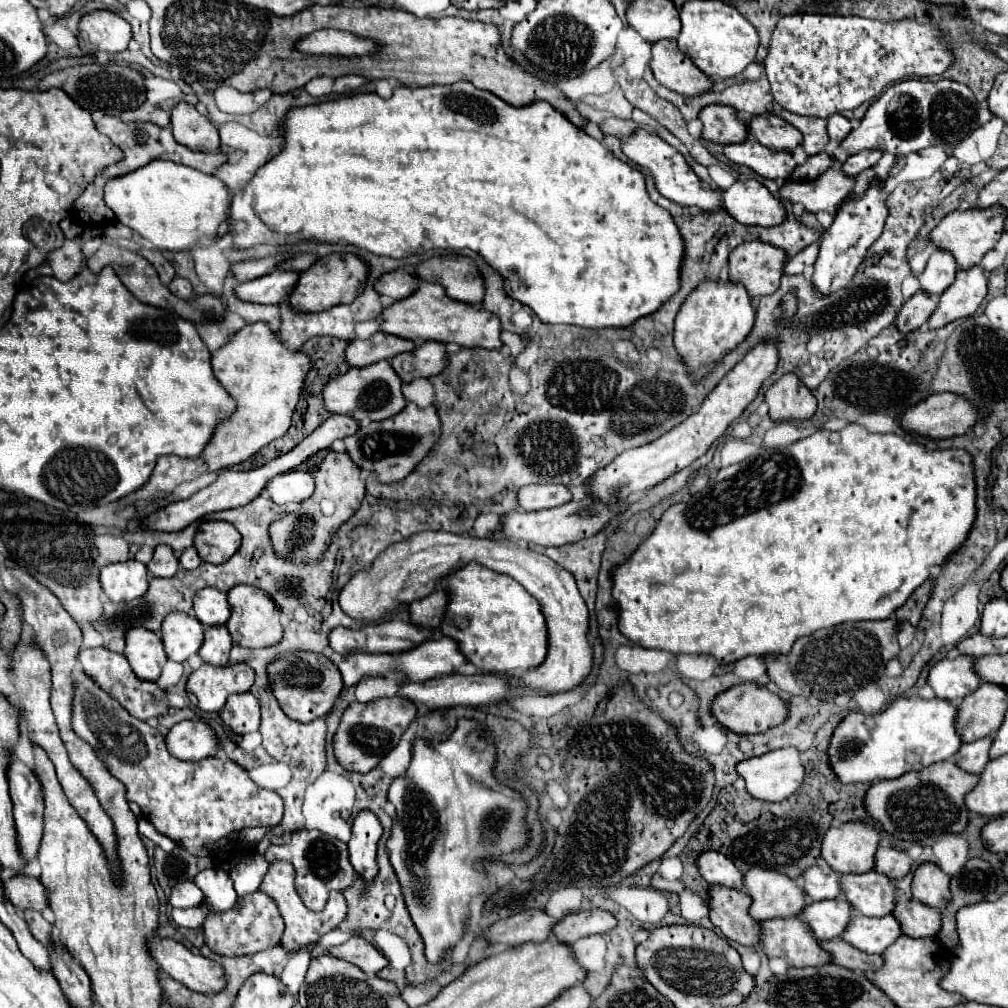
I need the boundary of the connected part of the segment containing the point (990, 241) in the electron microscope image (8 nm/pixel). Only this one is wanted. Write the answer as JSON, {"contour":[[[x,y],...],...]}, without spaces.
{"contour":[[[989,206],[989,208],[971,208],[965,212],[951,212],[947,214],[937,228],[931,232],[931,244],[937,248],[945,248],[951,250],[959,268],[969,268],[975,266],[983,260],[983,256],[995,248],[995,244],[999,242],[1001,234],[1005,232],[1005,210],[1001,206]]]}

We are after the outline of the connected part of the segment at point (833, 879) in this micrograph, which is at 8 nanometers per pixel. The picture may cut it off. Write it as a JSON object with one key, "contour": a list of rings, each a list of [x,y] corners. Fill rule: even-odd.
{"contour":[[[811,866],[801,874],[801,886],[805,896],[811,900],[827,900],[841,896],[839,888],[839,874],[833,872],[829,866]]]}

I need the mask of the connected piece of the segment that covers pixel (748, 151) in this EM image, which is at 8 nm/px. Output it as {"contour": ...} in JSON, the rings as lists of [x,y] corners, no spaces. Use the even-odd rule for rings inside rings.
{"contour":[[[747,138],[741,144],[731,144],[723,148],[723,154],[739,164],[739,166],[747,166],[753,172],[757,172],[763,178],[789,178],[791,172],[795,170],[795,160],[793,154],[787,150],[769,150],[765,146],[761,146],[759,142]]]}

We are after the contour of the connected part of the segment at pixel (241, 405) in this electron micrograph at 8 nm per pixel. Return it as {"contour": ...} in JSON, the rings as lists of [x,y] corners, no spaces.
{"contour":[[[253,322],[213,352],[213,372],[237,400],[237,410],[225,424],[221,422],[221,426],[217,426],[215,436],[199,456],[199,464],[205,472],[217,472],[245,462],[263,446],[287,434],[293,410],[301,398],[301,388],[311,370],[311,358],[301,350],[291,352],[277,336],[279,334],[269,330],[267,322]]]}

